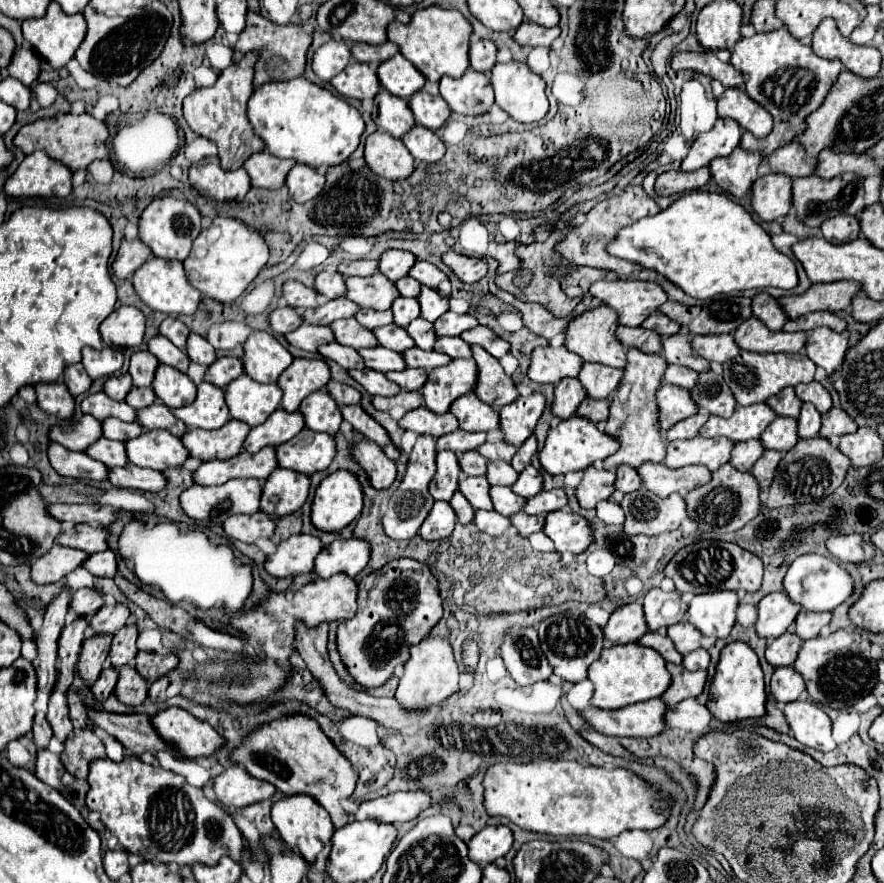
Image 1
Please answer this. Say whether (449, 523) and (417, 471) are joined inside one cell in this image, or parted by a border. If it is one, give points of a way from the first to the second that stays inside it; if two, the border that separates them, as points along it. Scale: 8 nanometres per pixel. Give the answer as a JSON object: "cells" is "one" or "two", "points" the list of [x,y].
{"cells":"two","points":[[418,534],[423,521],[431,512],[436,500]]}

